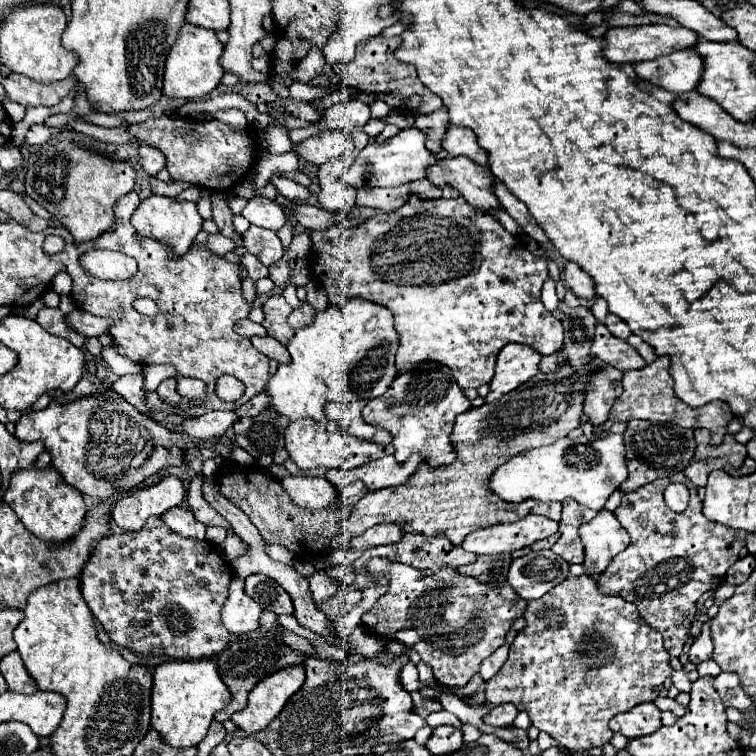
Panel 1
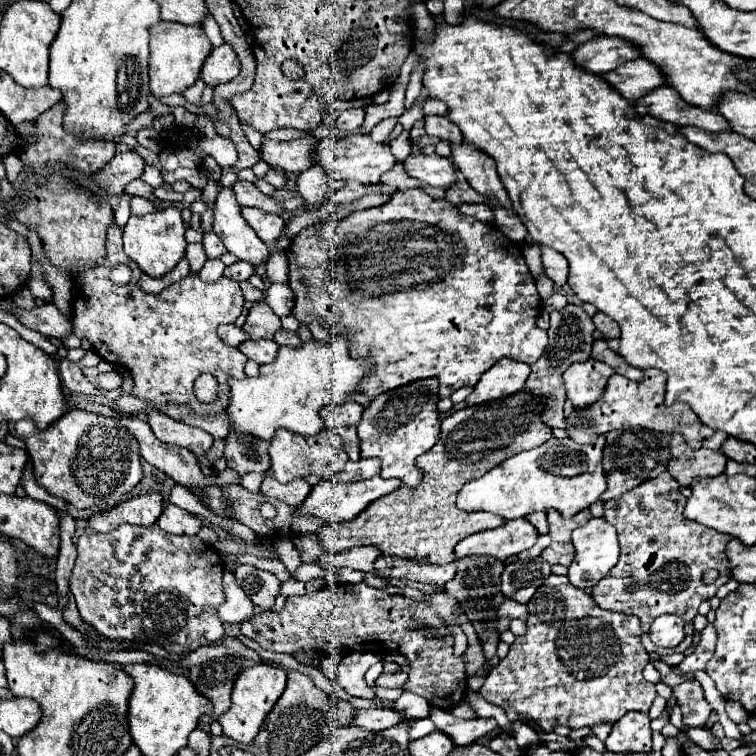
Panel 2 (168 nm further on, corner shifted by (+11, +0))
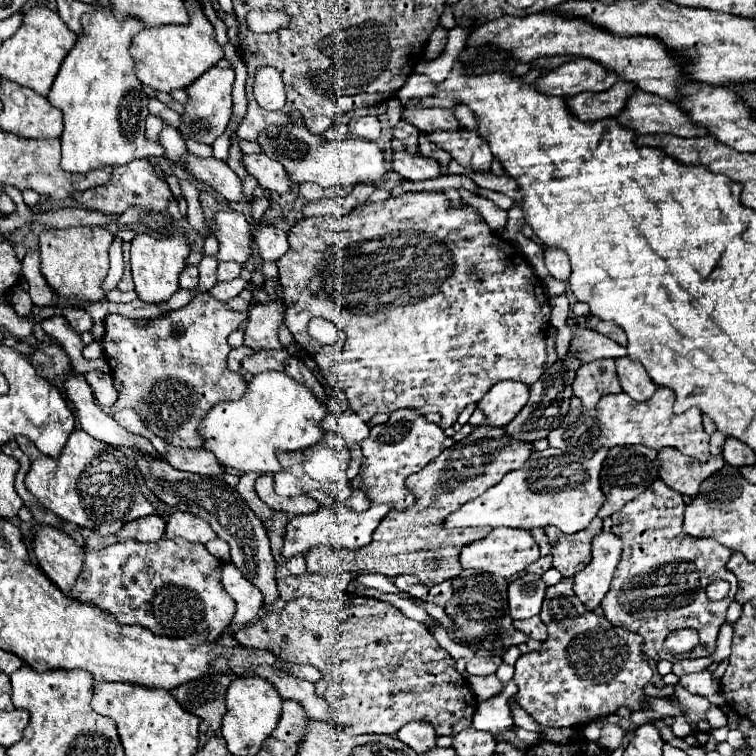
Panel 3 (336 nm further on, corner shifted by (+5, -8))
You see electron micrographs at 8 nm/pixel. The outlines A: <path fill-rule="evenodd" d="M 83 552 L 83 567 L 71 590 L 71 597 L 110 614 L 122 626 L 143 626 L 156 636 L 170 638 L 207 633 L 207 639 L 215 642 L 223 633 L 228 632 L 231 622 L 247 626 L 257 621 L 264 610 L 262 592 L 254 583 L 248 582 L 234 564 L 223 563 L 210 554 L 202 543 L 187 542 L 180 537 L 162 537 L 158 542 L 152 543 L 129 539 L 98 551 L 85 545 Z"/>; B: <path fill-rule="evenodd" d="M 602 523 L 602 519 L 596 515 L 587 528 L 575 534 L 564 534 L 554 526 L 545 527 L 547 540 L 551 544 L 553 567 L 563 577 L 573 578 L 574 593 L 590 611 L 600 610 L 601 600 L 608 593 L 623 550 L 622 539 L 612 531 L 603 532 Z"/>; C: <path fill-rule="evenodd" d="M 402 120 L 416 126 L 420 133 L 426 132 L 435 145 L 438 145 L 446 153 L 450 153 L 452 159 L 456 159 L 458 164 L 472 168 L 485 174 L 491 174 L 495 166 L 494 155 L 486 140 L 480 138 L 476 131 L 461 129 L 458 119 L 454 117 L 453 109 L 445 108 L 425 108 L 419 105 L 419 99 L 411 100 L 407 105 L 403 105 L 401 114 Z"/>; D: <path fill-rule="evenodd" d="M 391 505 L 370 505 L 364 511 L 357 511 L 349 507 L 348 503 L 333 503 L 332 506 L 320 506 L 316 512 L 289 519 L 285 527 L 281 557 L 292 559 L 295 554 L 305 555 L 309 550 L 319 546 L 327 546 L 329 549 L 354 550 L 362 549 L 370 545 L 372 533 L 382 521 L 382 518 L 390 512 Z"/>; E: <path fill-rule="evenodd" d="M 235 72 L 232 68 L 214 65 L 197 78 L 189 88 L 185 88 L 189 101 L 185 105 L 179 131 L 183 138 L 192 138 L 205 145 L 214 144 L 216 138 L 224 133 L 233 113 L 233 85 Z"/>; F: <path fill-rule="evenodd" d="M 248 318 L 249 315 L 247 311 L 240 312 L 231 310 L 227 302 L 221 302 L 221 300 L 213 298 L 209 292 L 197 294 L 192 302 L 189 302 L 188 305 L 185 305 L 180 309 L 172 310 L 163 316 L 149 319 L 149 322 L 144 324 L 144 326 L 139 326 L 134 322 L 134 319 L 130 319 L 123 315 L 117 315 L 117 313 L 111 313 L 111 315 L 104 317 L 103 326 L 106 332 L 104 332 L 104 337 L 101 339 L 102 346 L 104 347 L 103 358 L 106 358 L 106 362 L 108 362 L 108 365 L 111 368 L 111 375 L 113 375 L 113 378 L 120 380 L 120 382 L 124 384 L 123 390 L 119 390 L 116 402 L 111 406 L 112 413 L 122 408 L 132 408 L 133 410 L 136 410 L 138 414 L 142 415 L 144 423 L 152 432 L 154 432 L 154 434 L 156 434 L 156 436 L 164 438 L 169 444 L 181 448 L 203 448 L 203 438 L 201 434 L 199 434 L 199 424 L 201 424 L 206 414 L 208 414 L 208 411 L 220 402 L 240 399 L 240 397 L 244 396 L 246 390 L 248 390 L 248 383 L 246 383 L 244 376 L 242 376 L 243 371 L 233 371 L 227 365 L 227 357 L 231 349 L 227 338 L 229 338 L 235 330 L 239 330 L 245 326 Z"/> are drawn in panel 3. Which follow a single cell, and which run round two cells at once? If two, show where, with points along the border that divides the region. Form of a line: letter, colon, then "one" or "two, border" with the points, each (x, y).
A: two, border (224, 563), (220, 573), (220, 581), (221, 586), (234, 602), (232, 621)
B: two, border (602, 531), (590, 542), (589, 561), (573, 577)
C: two, border (460, 129), (434, 130), (428, 134)
D: one
E: one
F: one

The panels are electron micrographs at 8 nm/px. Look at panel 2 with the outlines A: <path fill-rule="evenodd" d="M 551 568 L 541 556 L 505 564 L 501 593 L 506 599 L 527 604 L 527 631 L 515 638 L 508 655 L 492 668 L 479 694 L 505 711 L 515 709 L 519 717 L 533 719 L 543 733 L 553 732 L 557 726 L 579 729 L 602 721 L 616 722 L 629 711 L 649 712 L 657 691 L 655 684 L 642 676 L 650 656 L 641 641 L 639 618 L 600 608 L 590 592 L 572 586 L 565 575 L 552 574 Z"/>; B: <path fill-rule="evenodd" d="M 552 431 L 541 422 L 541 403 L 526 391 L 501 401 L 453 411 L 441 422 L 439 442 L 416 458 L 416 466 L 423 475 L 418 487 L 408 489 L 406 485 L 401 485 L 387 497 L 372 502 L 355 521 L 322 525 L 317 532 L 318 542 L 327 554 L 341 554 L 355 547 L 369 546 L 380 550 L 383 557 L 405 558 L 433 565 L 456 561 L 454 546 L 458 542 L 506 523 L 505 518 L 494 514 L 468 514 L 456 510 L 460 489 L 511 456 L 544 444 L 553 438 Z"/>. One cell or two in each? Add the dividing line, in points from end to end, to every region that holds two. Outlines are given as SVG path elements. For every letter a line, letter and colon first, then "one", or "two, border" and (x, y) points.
A: two, border (551, 572), (531, 595), (527, 604)
B: one

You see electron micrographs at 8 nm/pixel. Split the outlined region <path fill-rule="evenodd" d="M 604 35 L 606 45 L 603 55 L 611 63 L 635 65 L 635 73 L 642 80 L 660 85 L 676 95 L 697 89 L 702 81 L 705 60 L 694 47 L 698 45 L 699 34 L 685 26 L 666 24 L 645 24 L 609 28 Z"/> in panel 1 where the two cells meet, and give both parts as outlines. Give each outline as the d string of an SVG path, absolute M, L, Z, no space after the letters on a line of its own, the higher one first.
M645 24L640 26L625 26L624 28L609 28L604 35L606 45L603 55L611 63L638 64L649 60L659 59L676 50L690 49L698 45L699 34L685 26L668 26L666 24Z
M692 47L676 50L659 59L638 62L635 64L635 73L642 80L679 95L697 89L704 68L704 58Z

